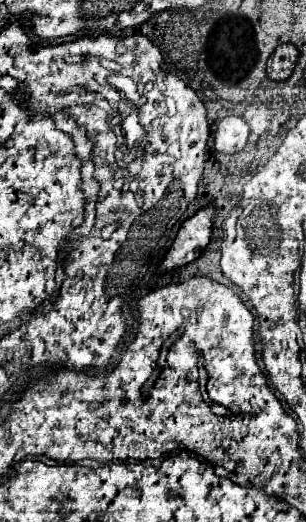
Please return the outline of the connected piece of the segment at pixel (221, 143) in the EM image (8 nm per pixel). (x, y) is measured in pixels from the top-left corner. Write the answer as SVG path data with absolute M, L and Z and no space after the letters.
M240 115L224 117L214 133L214 149L220 153L236 153L246 145L246 139L250 135L248 123Z

